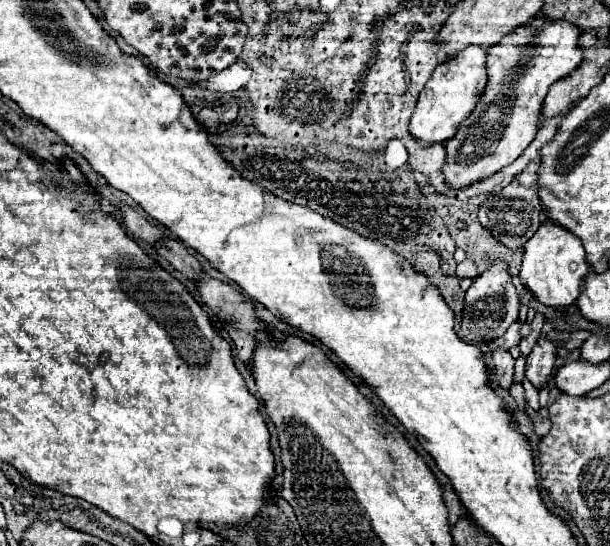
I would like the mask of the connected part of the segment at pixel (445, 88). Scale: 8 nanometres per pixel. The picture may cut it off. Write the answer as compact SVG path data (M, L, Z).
M468 46L454 58L454 62L442 62L434 68L430 80L420 92L416 110L410 120L410 134L418 138L424 146L450 140L462 120L474 110L478 96L486 88L486 50L482 46Z

